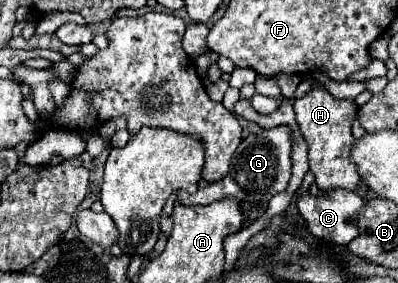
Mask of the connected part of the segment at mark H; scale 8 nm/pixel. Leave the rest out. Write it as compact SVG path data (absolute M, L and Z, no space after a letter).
M313 85L309 93L295 99L295 113L297 123L303 133L303 137L309 143L309 167L315 175L315 183L323 193L343 187L347 191L355 191L359 185L359 173L357 165L351 161L351 147L353 147L353 135L351 125L357 115L357 107L353 99L335 99L325 87Z

